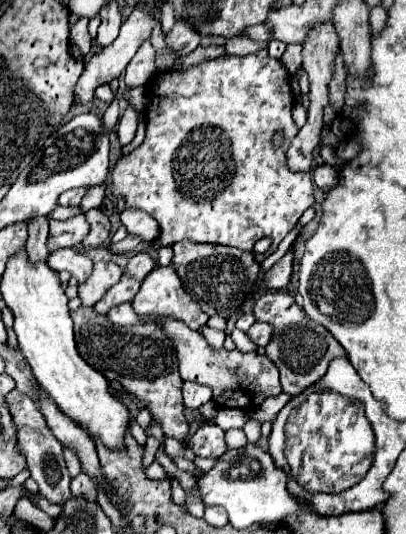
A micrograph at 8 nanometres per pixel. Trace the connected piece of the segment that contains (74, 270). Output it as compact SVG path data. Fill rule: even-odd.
M57 248L49 254L47 258L47 264L49 268L53 270L69 270L77 280L79 284L85 282L85 278L89 278L91 270L93 270L93 262L89 256L77 252L75 248Z

